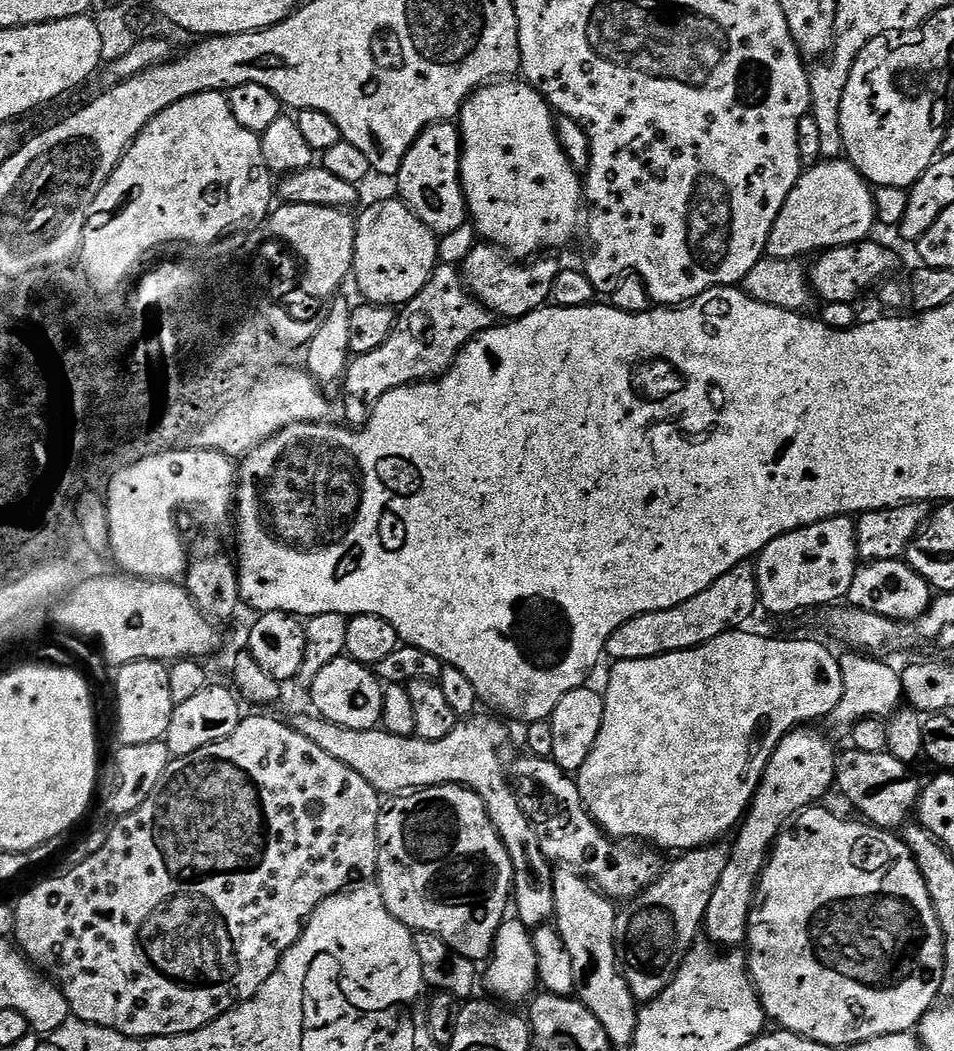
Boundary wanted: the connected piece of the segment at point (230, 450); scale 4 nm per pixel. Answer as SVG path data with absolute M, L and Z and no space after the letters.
M289 364L265 373L245 397L224 406L216 418L197 431L195 445L242 458L286 426L326 423L343 427L348 421L343 399L329 400L329 395L305 369L294 367Z

